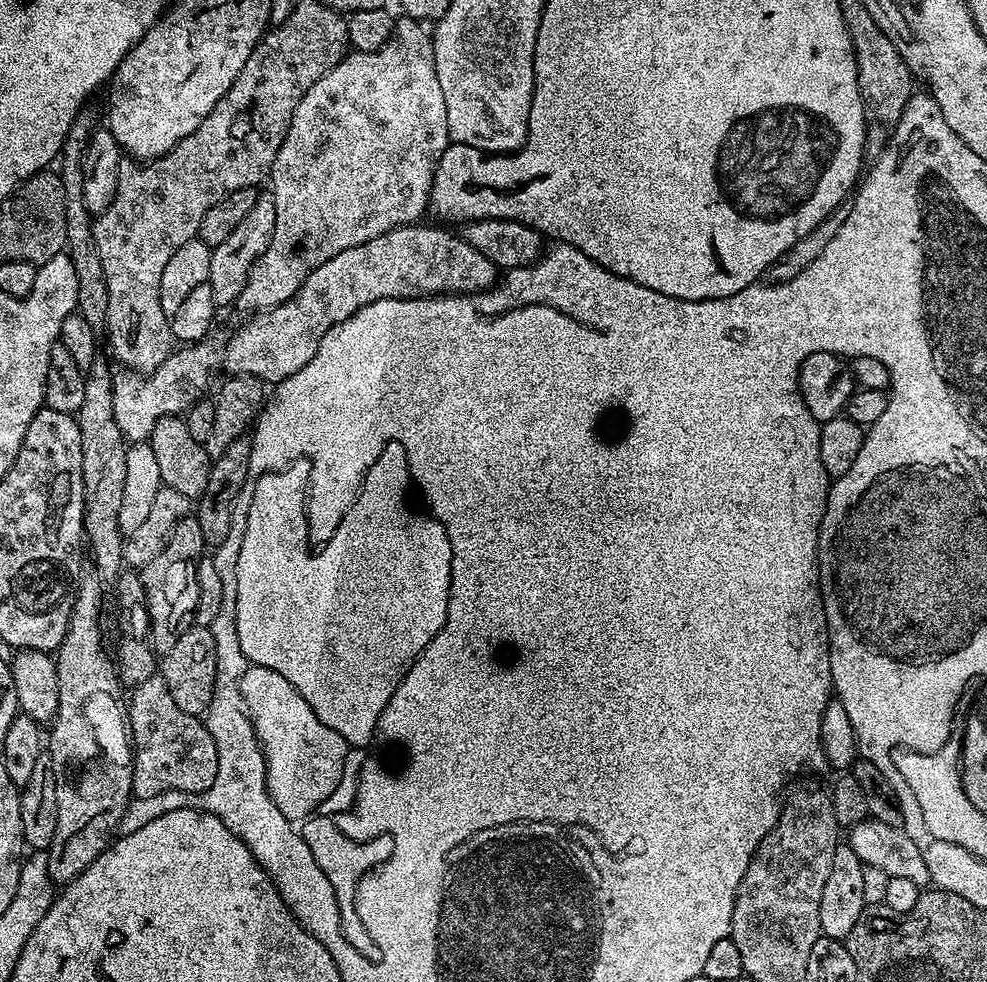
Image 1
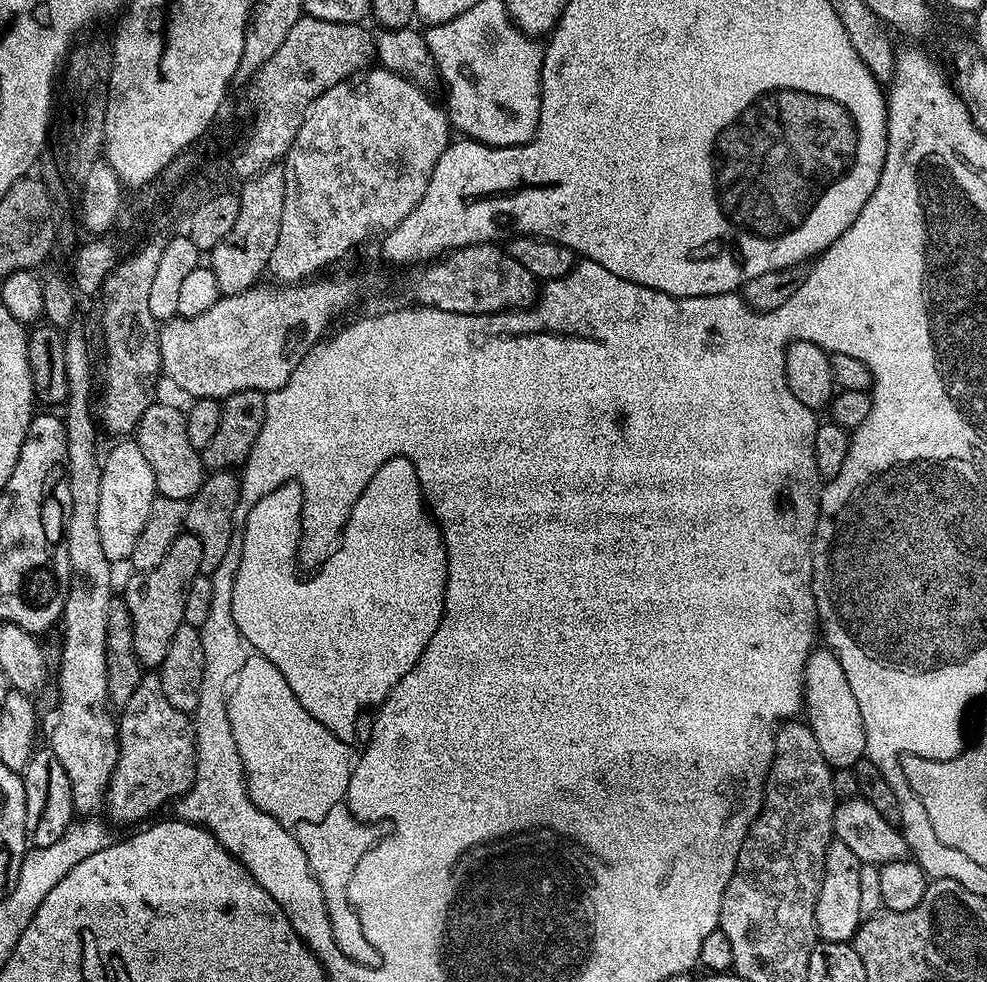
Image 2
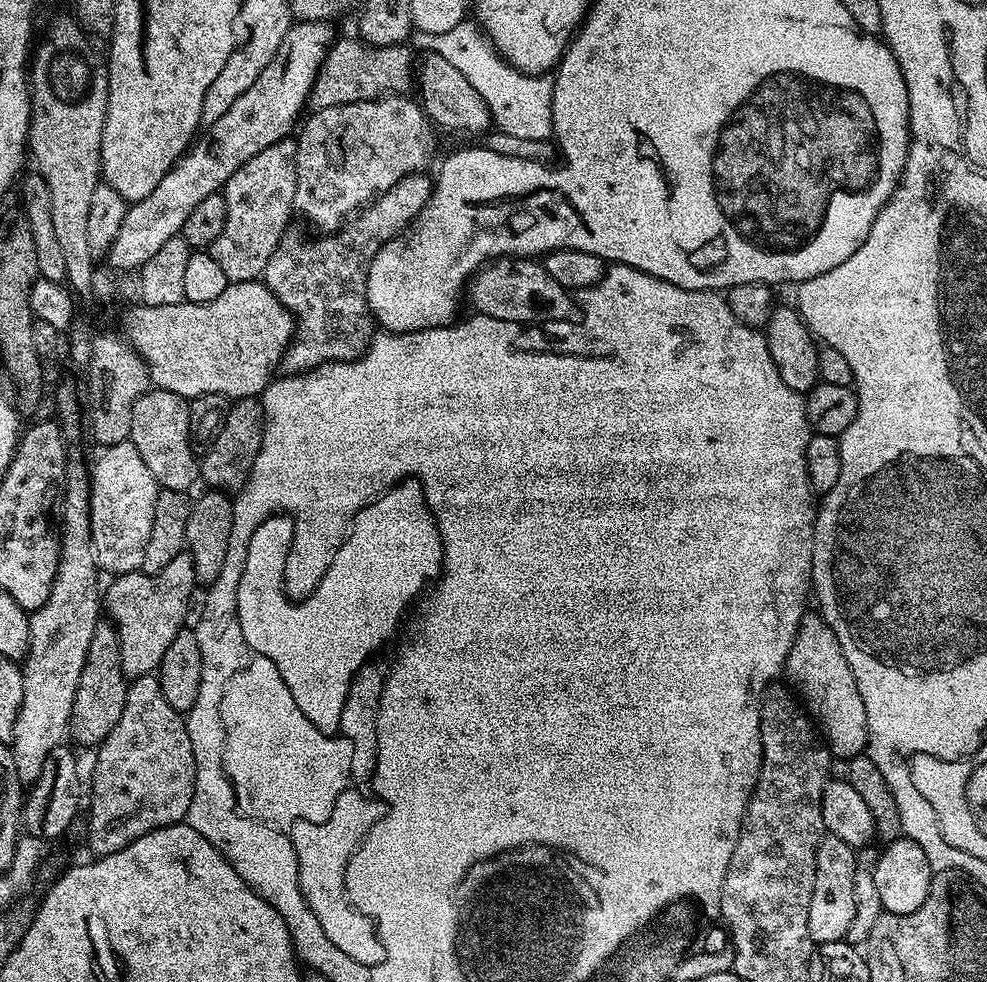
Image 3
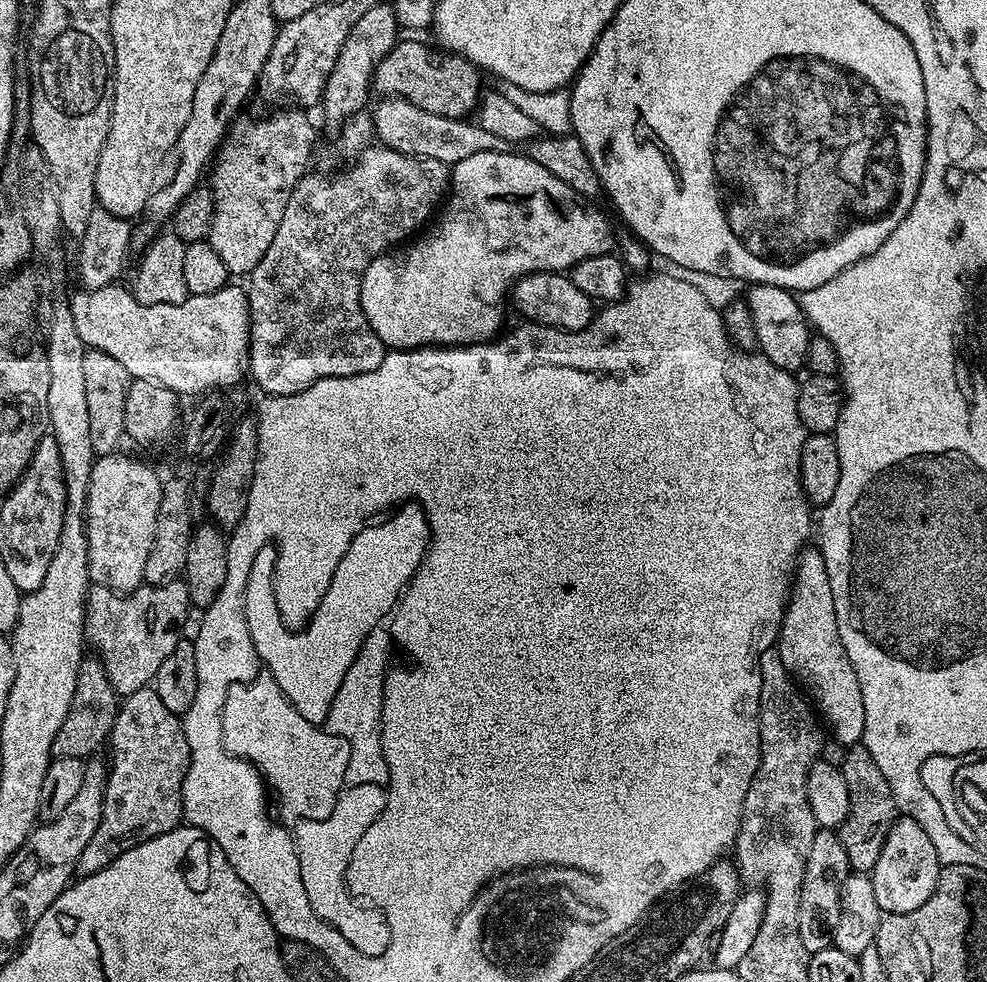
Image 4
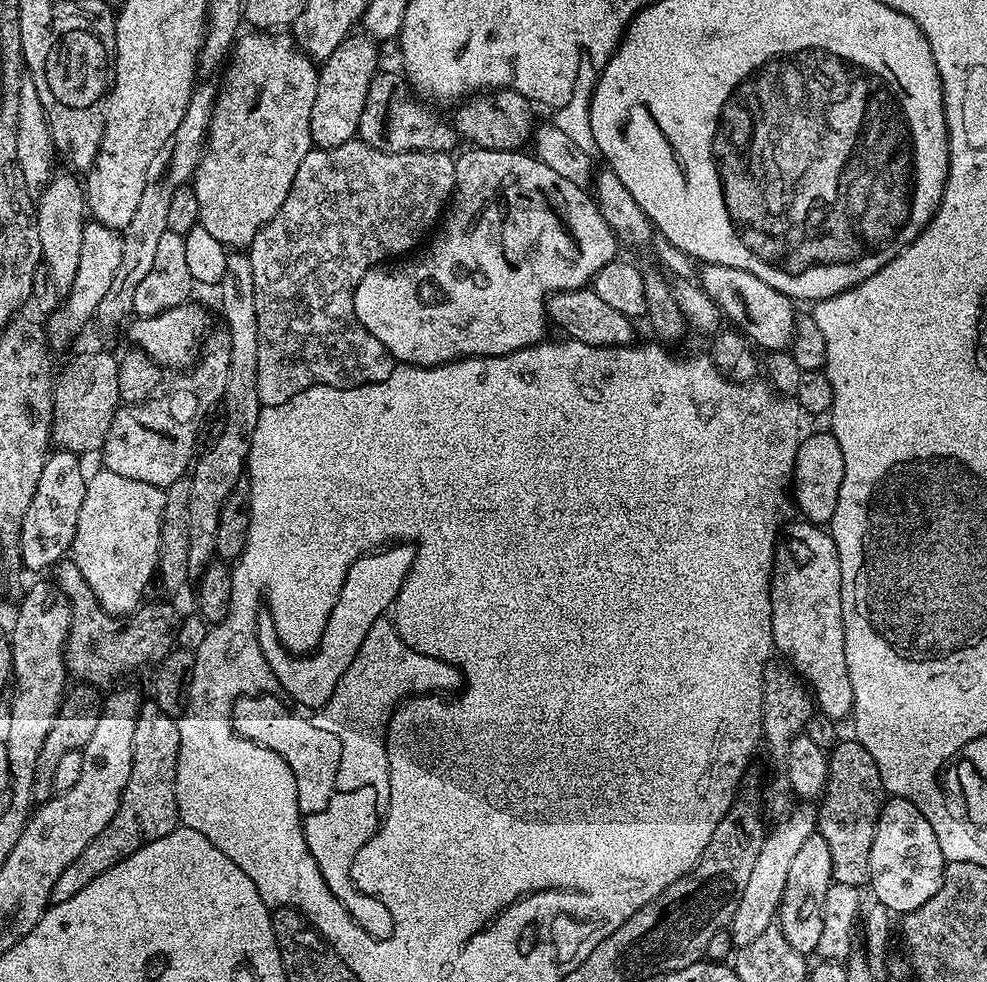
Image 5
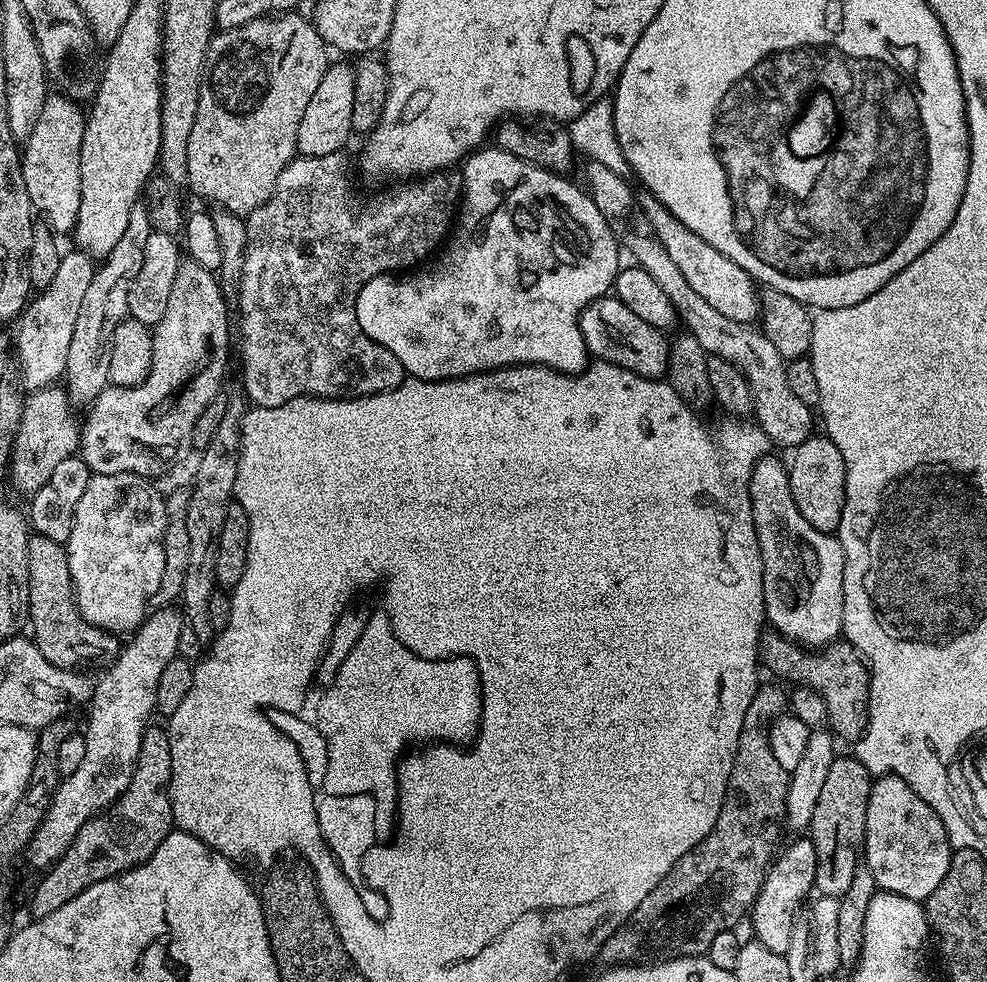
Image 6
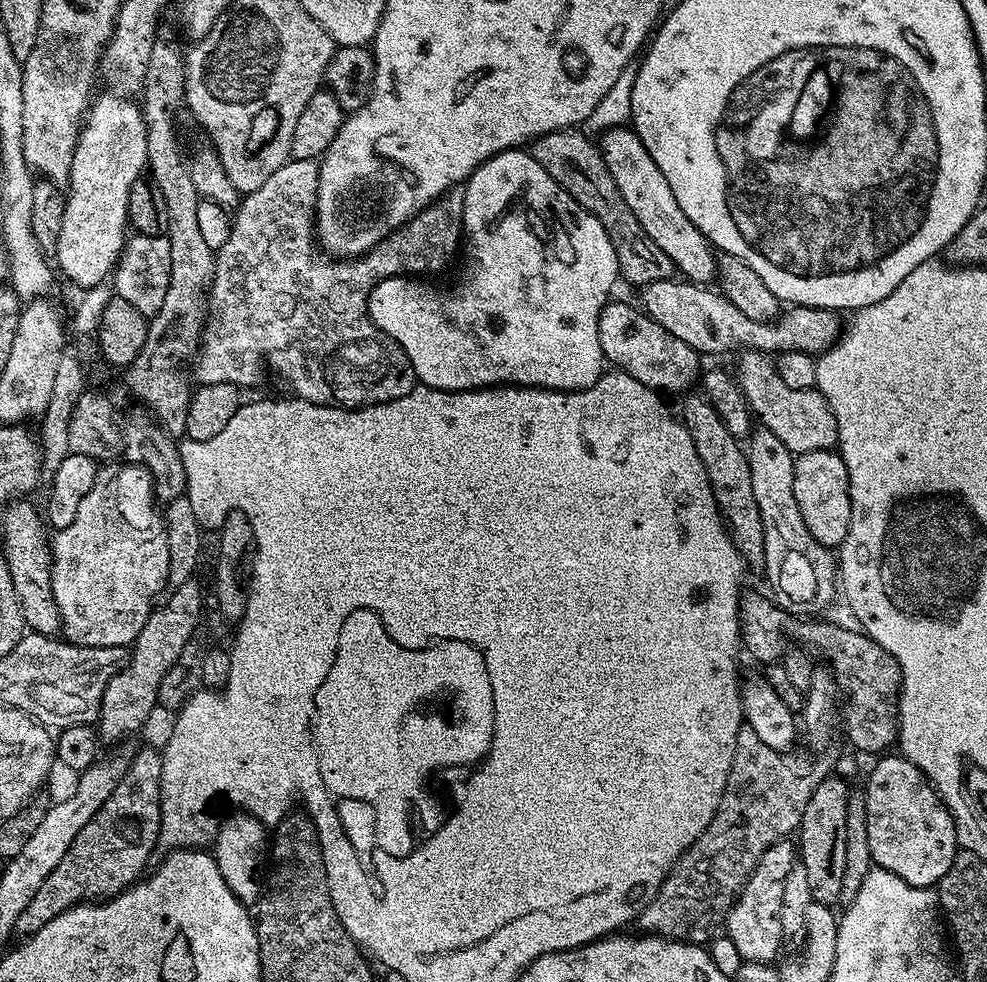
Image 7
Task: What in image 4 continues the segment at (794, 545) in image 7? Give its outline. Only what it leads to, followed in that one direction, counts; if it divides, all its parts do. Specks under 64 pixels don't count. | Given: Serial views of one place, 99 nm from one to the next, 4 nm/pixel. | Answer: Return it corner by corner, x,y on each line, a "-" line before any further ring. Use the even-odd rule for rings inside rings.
805,547
796,558
778,649
786,671
799,681
803,691
810,697
827,735
845,746
861,743
866,726
862,686
858,686
858,674
854,674
854,666
850,666
850,658
838,638
834,594
830,594
830,582
826,578
826,566
819,547

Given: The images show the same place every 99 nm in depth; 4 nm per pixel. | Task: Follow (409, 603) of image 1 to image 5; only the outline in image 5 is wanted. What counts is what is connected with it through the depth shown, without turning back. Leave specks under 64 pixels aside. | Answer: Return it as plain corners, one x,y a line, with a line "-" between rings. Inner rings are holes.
397,542
358,558
346,574
338,602
334,602
334,610
330,610
330,618
319,646
308,655
288,652
272,625
272,613
267,610
257,611
258,646
262,646
262,654
270,666
273,681
294,703
309,710
317,710
334,694
339,678
346,674
350,662
354,662
354,654
362,650
362,642
366,642
370,626
374,626
374,622
378,622
392,608
415,557
416,549
413,545

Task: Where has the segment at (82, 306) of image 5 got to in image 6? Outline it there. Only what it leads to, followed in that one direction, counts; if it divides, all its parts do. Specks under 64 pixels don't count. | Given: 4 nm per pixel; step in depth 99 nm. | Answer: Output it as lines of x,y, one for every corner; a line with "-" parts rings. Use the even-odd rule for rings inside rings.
65,251
58,262
58,274
50,286
37,291
27,301
18,317
14,332
14,360
20,363
20,380
25,389
35,390
55,385
66,370
66,357
70,354
70,338
74,335
74,322
82,306
82,297
94,278
97,265
87,252

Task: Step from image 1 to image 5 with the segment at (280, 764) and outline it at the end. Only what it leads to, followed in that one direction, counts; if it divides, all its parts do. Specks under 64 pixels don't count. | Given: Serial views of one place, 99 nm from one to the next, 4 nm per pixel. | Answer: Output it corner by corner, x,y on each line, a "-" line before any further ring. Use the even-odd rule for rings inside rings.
261,694
259,696
242,696
232,705
232,729
239,736
254,741
255,744
274,750
288,763
298,786
298,802
301,817
314,818
314,814
322,814
330,802
332,793
336,791
335,778
338,771
342,746
337,742
323,744
317,733
312,730
304,732
300,740
276,740
280,732
280,724
276,721
275,695

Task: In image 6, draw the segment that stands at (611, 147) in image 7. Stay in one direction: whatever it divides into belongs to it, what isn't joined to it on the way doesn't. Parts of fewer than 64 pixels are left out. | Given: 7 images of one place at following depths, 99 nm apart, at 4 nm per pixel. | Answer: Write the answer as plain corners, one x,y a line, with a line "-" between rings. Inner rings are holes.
641,195
638,203
646,218
650,218
650,226
658,242
666,246
666,254
670,254
674,266
678,266
682,278
690,282
690,290
694,290
694,294
706,298
706,302
710,302
710,306
714,306
718,314
723,314
725,318
734,318
734,322
752,324
760,316
760,293
757,281
752,279
751,274
742,270
738,262
726,258
722,250
714,250
714,246
710,246
706,238
698,238
694,230
682,226
682,222
678,222
678,218
674,218
674,214
670,214
670,210
666,210
666,206
662,206
662,202
658,202
655,196

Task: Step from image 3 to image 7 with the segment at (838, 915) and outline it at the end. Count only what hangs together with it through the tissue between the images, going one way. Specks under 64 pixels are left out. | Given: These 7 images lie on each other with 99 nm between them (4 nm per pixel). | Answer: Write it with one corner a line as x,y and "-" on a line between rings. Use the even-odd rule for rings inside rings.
791,839
778,841
758,862
748,883
740,892
736,904
728,911
726,935
734,946
738,946
741,961
753,964
767,964
775,961
780,947
786,944
782,930
782,896
786,890
786,878
792,867
798,863
798,848

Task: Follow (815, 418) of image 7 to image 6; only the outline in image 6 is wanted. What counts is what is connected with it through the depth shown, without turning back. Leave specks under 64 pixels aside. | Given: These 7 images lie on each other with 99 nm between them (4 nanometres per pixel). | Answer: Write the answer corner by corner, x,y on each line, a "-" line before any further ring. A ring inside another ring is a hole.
588,160
585,165
583,187
591,196
594,206
602,210
602,218
606,218
619,247
621,244
636,259
633,261
639,268
646,270
646,274
650,274
650,278
654,278
654,282
658,282
662,290
666,290
690,335
698,338
698,342
702,342
702,346
710,354
721,356
726,362
742,370
742,374
750,382
755,423
768,435
769,441
773,445
795,446
813,435
813,409
798,402
798,398
790,390
784,373
786,361
778,354
774,342
770,342
770,338
766,338
759,327
734,322
734,318
725,318
723,314
718,314
718,310
714,310
714,306
710,306
710,302
706,302
706,298
694,294
694,290
690,290
690,282
682,278
678,266
674,266
670,254
666,254
666,246
658,242
650,226
650,218
646,218
640,208
637,193
632,193
631,186
627,184
629,181
614,174
614,170
609,170
607,166
602,166
602,162

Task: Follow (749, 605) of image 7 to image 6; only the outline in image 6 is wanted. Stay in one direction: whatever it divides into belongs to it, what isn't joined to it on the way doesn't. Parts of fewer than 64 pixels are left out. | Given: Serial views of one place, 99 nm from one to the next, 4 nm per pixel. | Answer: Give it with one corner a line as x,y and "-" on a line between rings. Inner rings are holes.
768,630
760,637
759,663
763,667
765,664
774,675
781,676
781,678
776,677
781,681
794,680
793,682
813,688
826,704
828,711
826,724
833,733
853,732
853,734
859,734
867,726
868,718
863,711
855,712
854,709
848,708
848,704
867,705
868,693
864,689
867,689
870,675
867,663
851,644
837,642
828,645
823,650
811,652
779,631
-
856,687
860,687
860,692
856,692

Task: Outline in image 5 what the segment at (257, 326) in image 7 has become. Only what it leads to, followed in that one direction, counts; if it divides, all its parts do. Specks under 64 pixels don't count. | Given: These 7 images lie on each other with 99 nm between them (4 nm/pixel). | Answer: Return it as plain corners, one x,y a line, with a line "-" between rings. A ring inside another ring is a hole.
357,138
337,148
316,148
308,152
306,158
302,158
302,162
298,166
298,174
294,174
294,186
290,186
290,194
286,194
286,202
282,202
278,214
274,214
274,218
270,218
270,222
266,222
266,226
258,229
256,237
252,239
246,252
254,270
254,299
258,324
257,388
258,398
264,406
278,406
279,403
286,402
294,395
301,394
302,390
306,390
308,387
352,388
363,384
382,382
386,378
390,378
394,367
392,355
388,353
386,346
382,346
382,342
378,342
378,338
374,338
374,334
370,334
366,330
366,326
362,326
362,322
354,310
354,294
358,290
362,278
372,268
411,253
413,251
411,248
420,239
423,241
437,227
455,190
456,160
446,152
383,152
374,150
369,144

